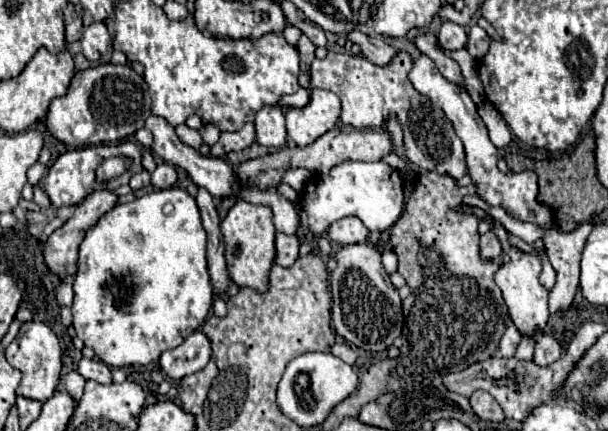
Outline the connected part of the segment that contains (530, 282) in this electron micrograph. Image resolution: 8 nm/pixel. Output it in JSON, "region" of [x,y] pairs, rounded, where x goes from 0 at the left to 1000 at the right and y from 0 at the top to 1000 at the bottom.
{"region":[[[753,476],[753,485],[760,485],[763,494],[786,494],[786,508],[803,508],[806,513],[806,536],[826,559],[826,615],[819,624],[819,633],[813,638],[813,652],[816,661],[822,666],[826,684],[829,684],[829,698],[832,698],[832,712],[842,731],[842,745],[849,749],[852,768],[859,777],[872,777],[878,782],[882,773],[895,768],[898,763],[898,749],[901,749],[901,735],[905,735],[905,722],[901,722],[901,682],[898,671],[891,671],[887,657],[887,638],[891,629],[891,610],[888,601],[873,587],[860,587],[854,603],[842,603],[839,587],[842,587],[842,564],[839,564],[839,541],[832,536],[832,527],[816,513],[813,503],[806,503],[799,490],[786,485],[786,480],[776,480],[776,476]]]}

